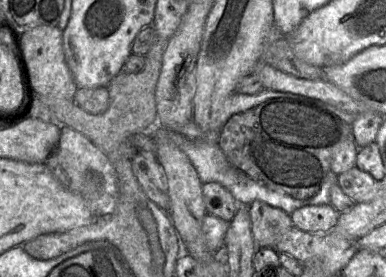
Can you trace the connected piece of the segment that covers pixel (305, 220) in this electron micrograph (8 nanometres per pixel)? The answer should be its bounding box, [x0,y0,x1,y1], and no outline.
[290,204,339,234]

